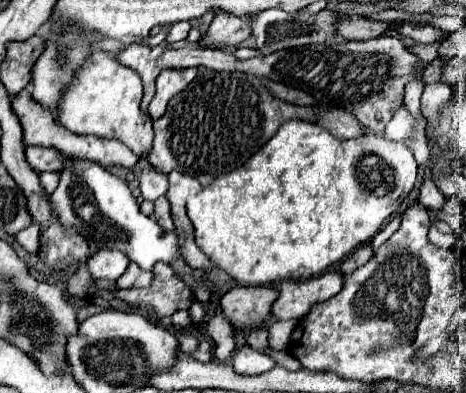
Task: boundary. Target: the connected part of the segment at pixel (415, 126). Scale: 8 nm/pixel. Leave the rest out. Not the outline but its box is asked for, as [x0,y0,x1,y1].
[386,104,430,164]

